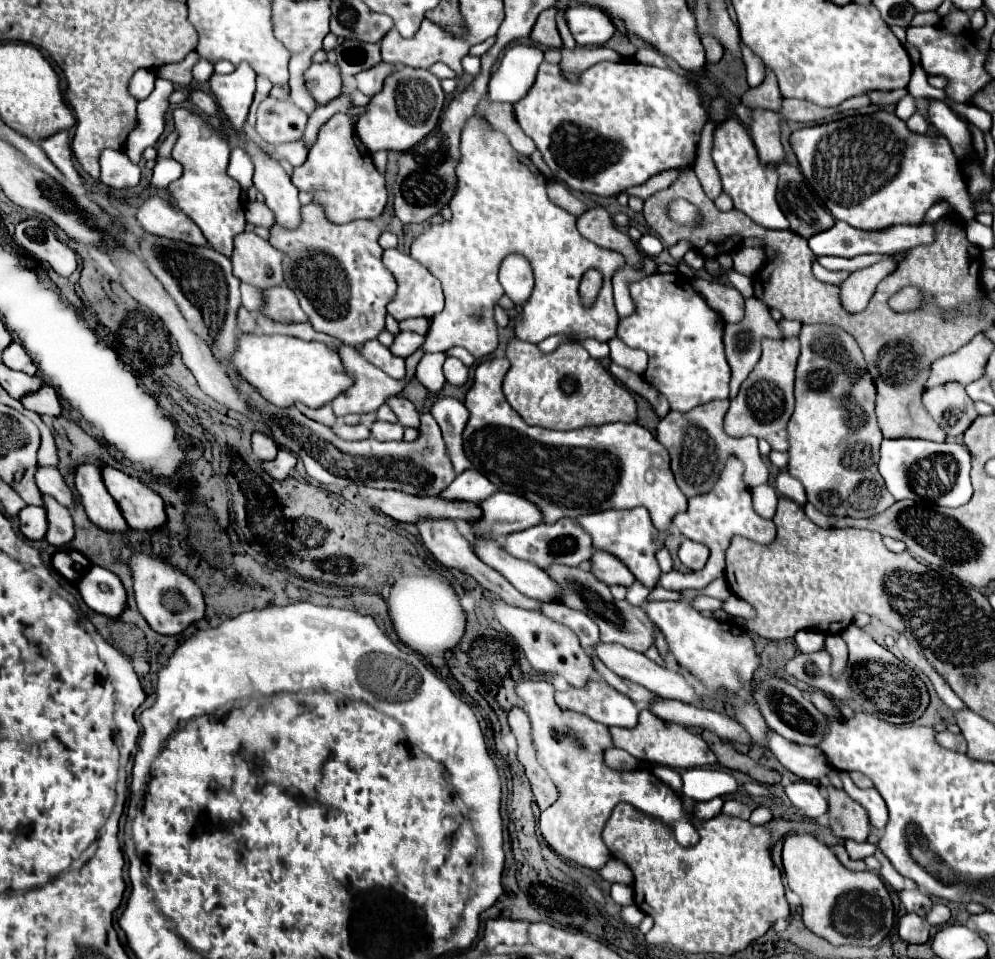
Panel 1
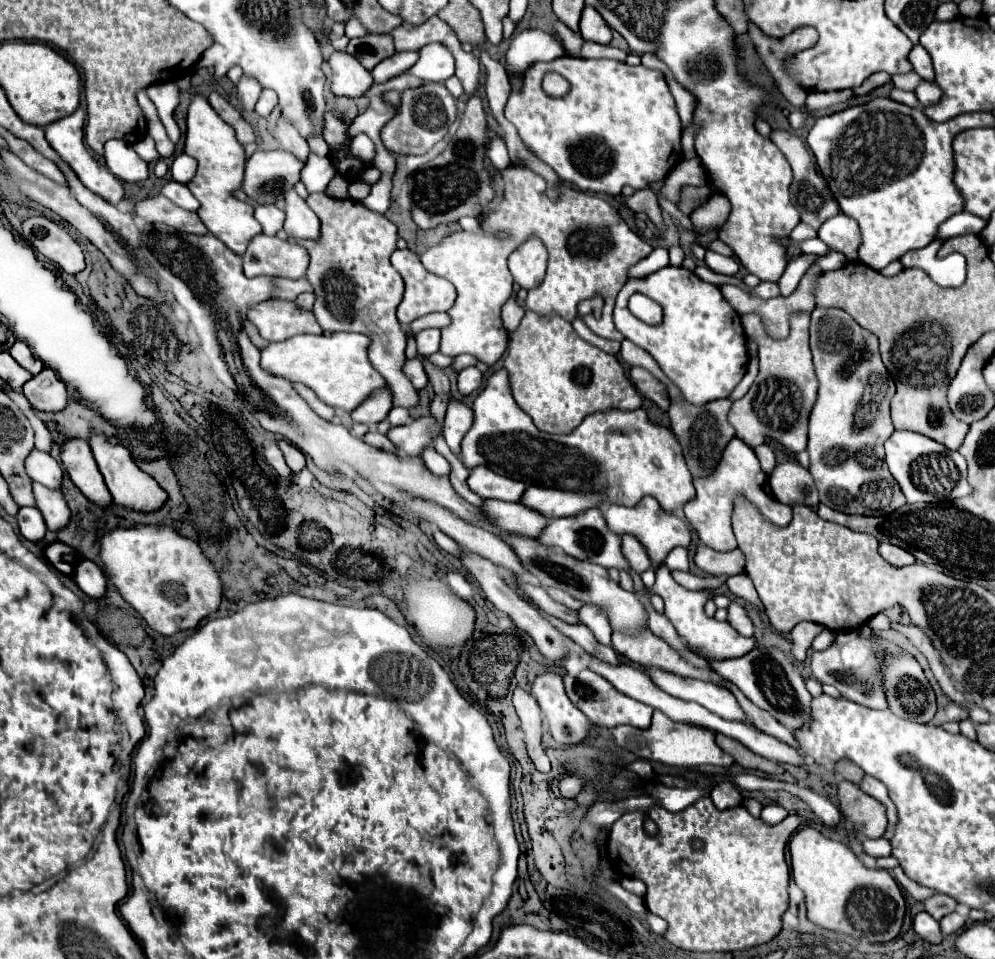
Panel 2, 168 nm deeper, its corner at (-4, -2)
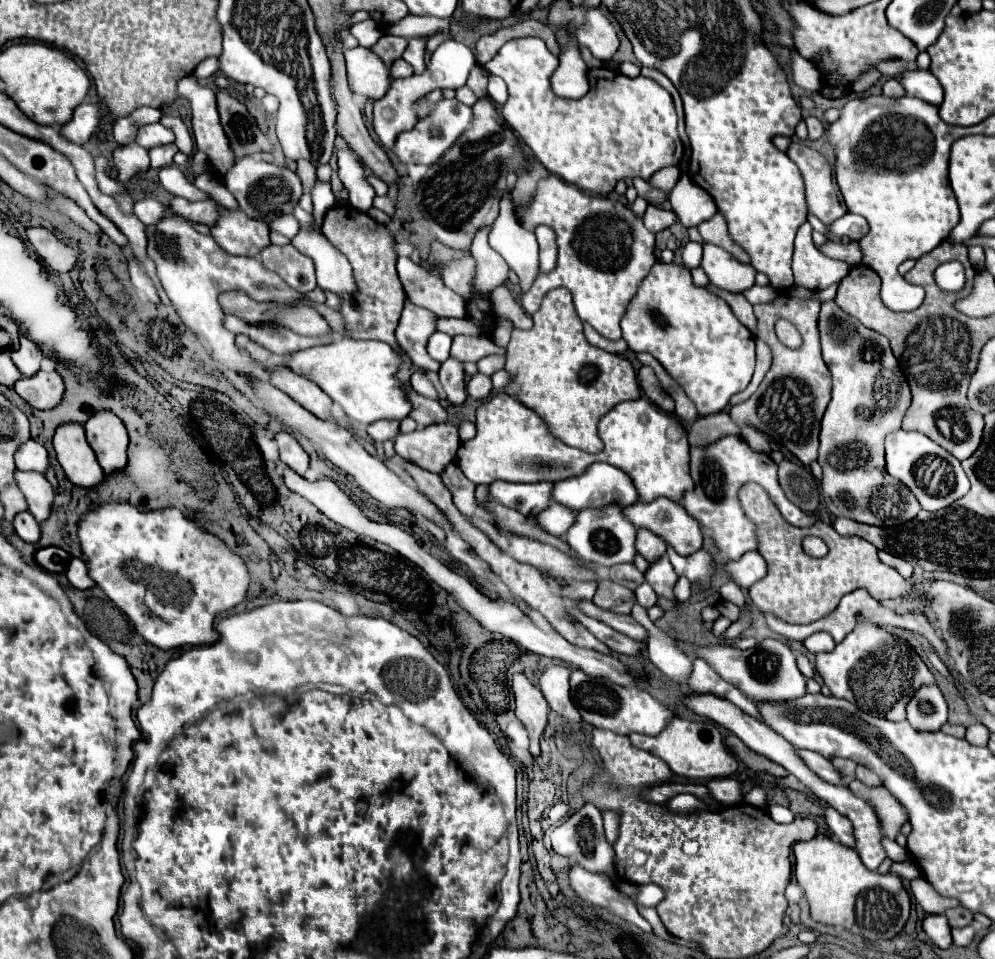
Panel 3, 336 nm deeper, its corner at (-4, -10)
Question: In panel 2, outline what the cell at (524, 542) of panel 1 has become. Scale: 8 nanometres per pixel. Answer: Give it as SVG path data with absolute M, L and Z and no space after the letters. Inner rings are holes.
M589 508L583 514L571 516L571 518L555 518L547 524L547 528L543 528L541 536L539 536L541 544L551 544L551 546L559 546L561 550L565 550L569 556L575 556L577 560L587 560L605 568L617 568L617 570L625 570L629 568L623 554L621 554L621 546L619 546L619 536L615 536L613 532L607 530L603 514L599 508Z

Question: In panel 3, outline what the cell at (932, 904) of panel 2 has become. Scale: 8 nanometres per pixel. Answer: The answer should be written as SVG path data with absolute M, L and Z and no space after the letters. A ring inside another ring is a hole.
M957 906L957 908L947 910L945 916L949 918L949 924L953 928L963 928L963 926L969 926L973 922L973 914L967 908L963 908L963 906Z

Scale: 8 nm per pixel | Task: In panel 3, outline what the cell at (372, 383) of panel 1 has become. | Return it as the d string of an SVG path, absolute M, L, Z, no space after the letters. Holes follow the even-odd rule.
M379 420L379 422L371 424L371 426L367 426L367 434L375 442L395 440L395 436L399 434L399 422L395 422L395 420Z

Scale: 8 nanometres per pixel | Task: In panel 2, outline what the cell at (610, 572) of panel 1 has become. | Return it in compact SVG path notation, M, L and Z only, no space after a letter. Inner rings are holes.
M625 534L621 538L621 552L623 552L623 556L625 556L625 560L627 560L627 564L629 564L629 568L633 572L641 574L641 572L645 572L645 570L651 568L651 562L649 562L643 546L633 536Z

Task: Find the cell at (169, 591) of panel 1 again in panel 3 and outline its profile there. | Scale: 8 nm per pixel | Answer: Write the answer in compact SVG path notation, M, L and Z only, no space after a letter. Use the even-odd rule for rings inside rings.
M129 502L99 504L83 512L77 526L91 580L109 596L115 606L125 612L137 634L161 650L173 650L185 644L199 646L215 642L215 616L245 600L251 584L245 560L235 554L221 538L207 532L195 520L185 518L179 508L141 512Z

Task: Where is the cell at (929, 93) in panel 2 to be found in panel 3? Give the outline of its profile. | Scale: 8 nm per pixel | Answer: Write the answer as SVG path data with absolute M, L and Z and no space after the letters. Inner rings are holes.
M905 70L903 76L899 76L899 82L911 96L917 96L935 106L943 102L943 88L929 70Z

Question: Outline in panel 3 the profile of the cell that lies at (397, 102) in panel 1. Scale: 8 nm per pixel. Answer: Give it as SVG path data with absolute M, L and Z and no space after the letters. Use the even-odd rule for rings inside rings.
M441 100L441 102L437 102L433 106L433 110L431 110L431 114L427 118L419 120L419 124L413 130L407 130L407 132L403 132L397 138L397 142L393 146L393 152L397 154L397 158L403 164L425 164L425 166L431 166L469 128L471 120L473 120L471 106L465 106L459 100Z

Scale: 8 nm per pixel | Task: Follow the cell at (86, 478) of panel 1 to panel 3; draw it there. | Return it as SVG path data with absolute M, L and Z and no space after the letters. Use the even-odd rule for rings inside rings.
M61 424L55 430L53 446L59 464L73 484L91 488L103 480L103 468L99 466L95 452L85 440L81 424Z

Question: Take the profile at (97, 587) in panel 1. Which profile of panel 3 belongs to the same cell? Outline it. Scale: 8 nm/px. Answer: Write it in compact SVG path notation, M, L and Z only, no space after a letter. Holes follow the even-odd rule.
M73 558L73 560L69 562L65 574L67 574L67 580L69 580L75 588L79 588L79 590L87 590L87 588L93 588L93 586L95 586L95 582L89 578L87 566L85 566L85 562L83 562L81 558Z

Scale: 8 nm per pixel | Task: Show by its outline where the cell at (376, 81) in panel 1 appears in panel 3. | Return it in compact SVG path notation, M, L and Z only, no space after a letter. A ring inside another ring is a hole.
M399 58L399 60L395 60L395 62L391 64L391 76L393 76L393 78L413 76L413 68L411 68L411 64L407 64L403 58Z

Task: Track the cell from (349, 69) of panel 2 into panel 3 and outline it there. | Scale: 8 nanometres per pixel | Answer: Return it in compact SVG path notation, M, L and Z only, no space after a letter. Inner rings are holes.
M357 46L353 50L343 50L343 54L351 90L373 100L385 96L387 88L391 86L389 66L385 66L383 60L379 60L379 56L371 52L371 48Z

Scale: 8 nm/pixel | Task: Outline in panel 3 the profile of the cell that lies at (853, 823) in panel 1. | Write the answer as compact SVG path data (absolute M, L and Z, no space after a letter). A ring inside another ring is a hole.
M853 780L849 788L855 796L861 796L875 806L883 824L883 834L887 838L897 838L901 826L907 822L907 810L903 808L903 804L899 804L899 800L895 800L895 796L891 796L891 792L887 792L887 788L883 786L867 788L867 784L863 784L861 780Z

